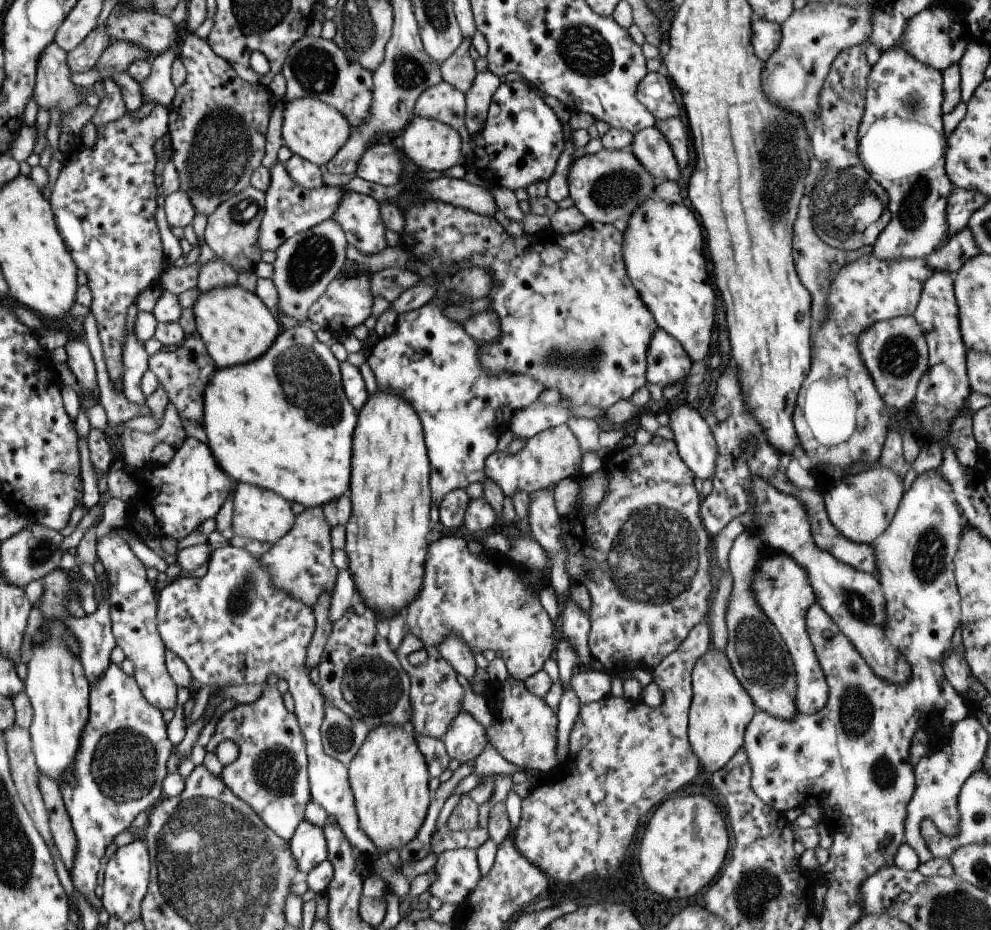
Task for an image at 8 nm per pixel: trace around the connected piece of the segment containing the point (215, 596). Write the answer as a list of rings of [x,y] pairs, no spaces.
[[[229,544],[223,548],[216,548],[212,550],[209,555],[207,563],[206,575],[202,578],[195,578],[191,575],[182,575],[173,580],[168,580],[165,584],[157,587],[156,595],[156,629],[158,635],[163,641],[164,648],[167,651],[171,651],[173,654],[177,655],[187,667],[190,672],[192,679],[203,686],[225,686],[225,685],[254,685],[254,684],[265,684],[267,676],[269,674],[276,674],[277,678],[283,678],[287,682],[288,693],[292,696],[292,701],[294,704],[294,715],[296,716],[296,721],[298,722],[298,727],[300,728],[301,734],[303,735],[306,744],[306,771],[308,772],[308,783],[310,788],[310,800],[315,804],[318,804],[325,812],[331,816],[338,827],[341,829],[344,838],[347,840],[346,846],[350,850],[357,850],[359,853],[370,854],[373,861],[379,859],[379,854],[376,846],[363,834],[363,831],[358,827],[358,818],[356,815],[356,810],[354,807],[354,796],[352,795],[347,776],[346,766],[343,766],[341,762],[331,758],[322,749],[322,744],[320,741],[320,726],[324,715],[324,698],[319,691],[318,685],[311,683],[309,679],[309,669],[306,667],[306,650],[309,646],[314,628],[314,614],[312,613],[312,608],[304,605],[303,602],[298,601],[296,598],[289,596],[284,590],[276,589],[270,584],[270,576],[266,573],[265,568],[261,566],[260,560],[254,557],[250,552],[243,550],[239,547],[234,547]]]

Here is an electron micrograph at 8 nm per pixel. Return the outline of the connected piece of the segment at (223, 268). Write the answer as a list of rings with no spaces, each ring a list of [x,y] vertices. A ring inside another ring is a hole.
[[[213,257],[198,266],[196,288],[204,293],[212,288],[234,285],[236,280],[237,272],[224,260]]]

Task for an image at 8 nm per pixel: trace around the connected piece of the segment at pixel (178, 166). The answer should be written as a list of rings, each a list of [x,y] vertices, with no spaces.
[[[187,34],[179,42],[178,56],[186,70],[180,87],[174,89],[173,100],[168,104],[169,160],[174,164],[180,182],[179,189],[187,193],[196,213],[211,214],[218,204],[234,192],[241,192],[250,184],[251,173],[260,165],[267,120],[275,100],[268,90],[243,82],[220,56],[217,56],[205,39]]]

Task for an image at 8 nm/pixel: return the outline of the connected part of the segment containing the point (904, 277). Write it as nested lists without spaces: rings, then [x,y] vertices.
[[[873,254],[863,255],[859,257],[856,261],[841,267],[836,274],[836,277],[831,281],[829,287],[829,294],[826,296],[826,321],[821,325],[820,329],[817,329],[815,333],[811,335],[811,346],[812,346],[812,355],[811,355],[811,364],[803,382],[801,383],[799,392],[796,396],[795,406],[792,410],[792,425],[794,426],[795,434],[797,435],[798,444],[804,452],[813,452],[817,450],[817,446],[839,446],[839,452],[831,452],[831,460],[823,458],[825,466],[839,466],[839,468],[833,468],[833,470],[839,470],[842,472],[843,476],[847,476],[847,470],[854,464],[858,462],[864,462],[864,465],[869,463],[875,463],[879,454],[881,454],[881,446],[885,438],[885,434],[888,432],[888,420],[891,416],[890,408],[887,408],[886,404],[881,400],[880,394],[877,394],[875,390],[872,378],[869,376],[869,373],[866,371],[866,368],[863,366],[862,360],[859,358],[856,338],[857,335],[871,326],[874,322],[877,321],[886,321],[887,319],[892,319],[901,315],[912,315],[915,310],[916,304],[918,303],[920,297],[920,290],[922,289],[922,284],[925,282],[926,278],[929,278],[929,275],[932,273],[932,270],[926,265],[925,260],[923,259],[906,259],[906,258],[896,258],[891,260],[878,259]]]

